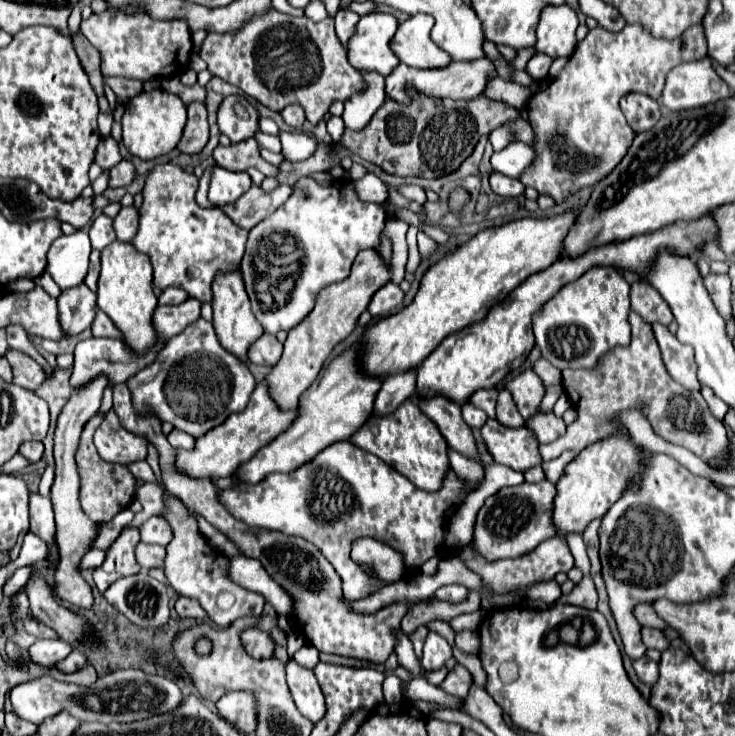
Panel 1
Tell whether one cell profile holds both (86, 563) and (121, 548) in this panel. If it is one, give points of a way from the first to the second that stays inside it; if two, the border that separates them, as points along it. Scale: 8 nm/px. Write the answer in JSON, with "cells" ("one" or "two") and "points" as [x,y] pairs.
{"cells":"two","points":[[92,572],[95,570],[95,568],[99,568],[99,566],[103,564],[103,562],[105,561],[105,554],[107,554],[107,550]]}

